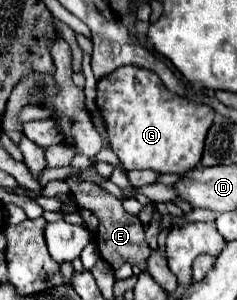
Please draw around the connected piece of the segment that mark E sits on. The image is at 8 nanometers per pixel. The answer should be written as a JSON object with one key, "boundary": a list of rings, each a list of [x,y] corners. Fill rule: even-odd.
{"boundary":[[[67,178],[65,182],[69,184],[71,196],[73,196],[77,208],[89,210],[99,220],[99,232],[95,236],[95,242],[97,242],[97,248],[99,248],[99,254],[103,256],[103,260],[109,262],[113,270],[121,268],[123,264],[139,266],[141,270],[145,270],[145,264],[147,264],[147,258],[149,258],[151,250],[149,250],[149,246],[145,242],[145,230],[143,230],[143,224],[139,222],[139,218],[129,214],[129,212],[125,212],[121,200],[115,198],[113,194],[105,192],[95,182],[77,180],[77,178]]]}

